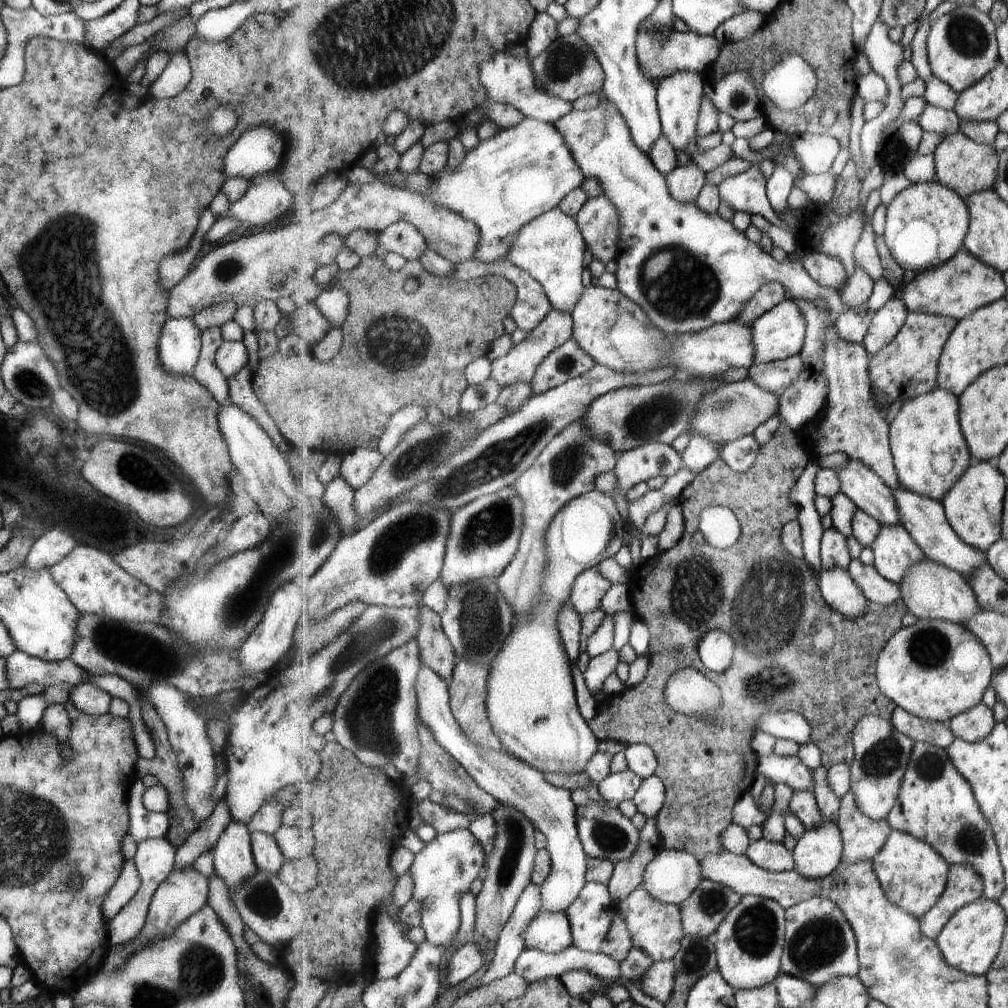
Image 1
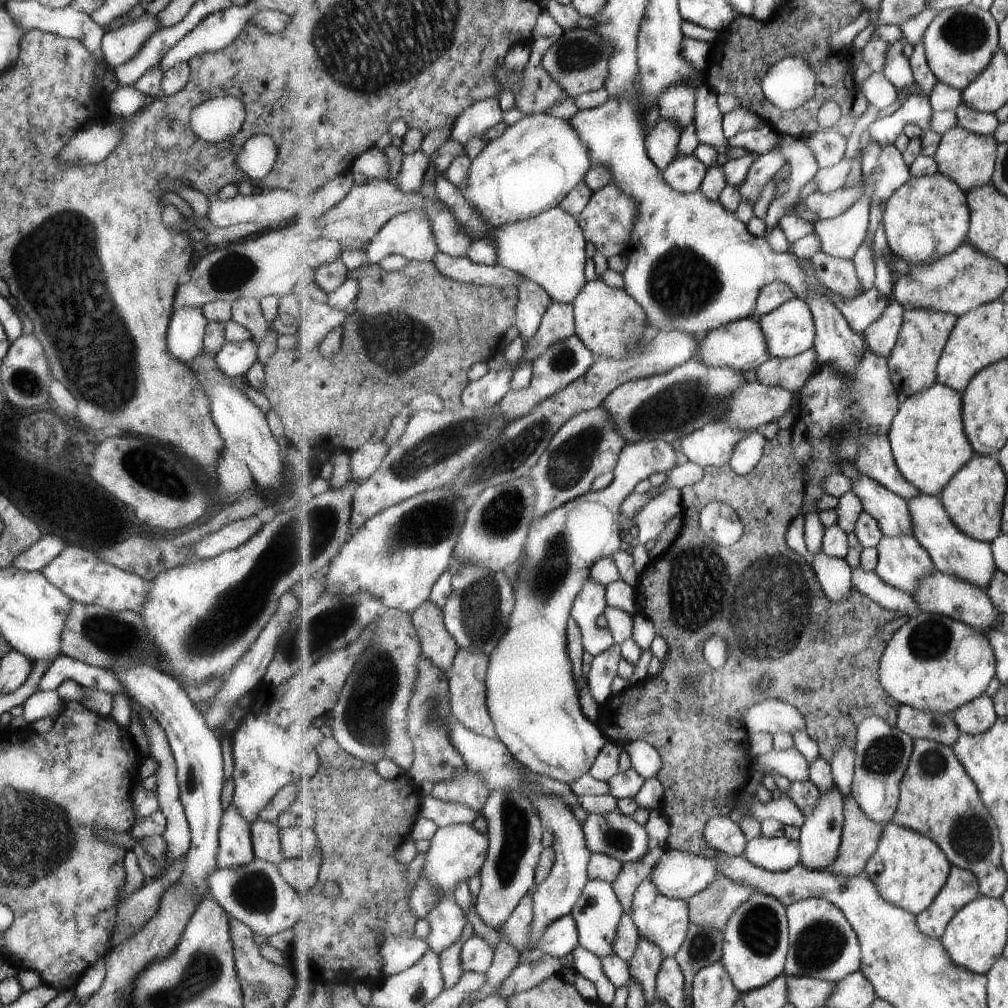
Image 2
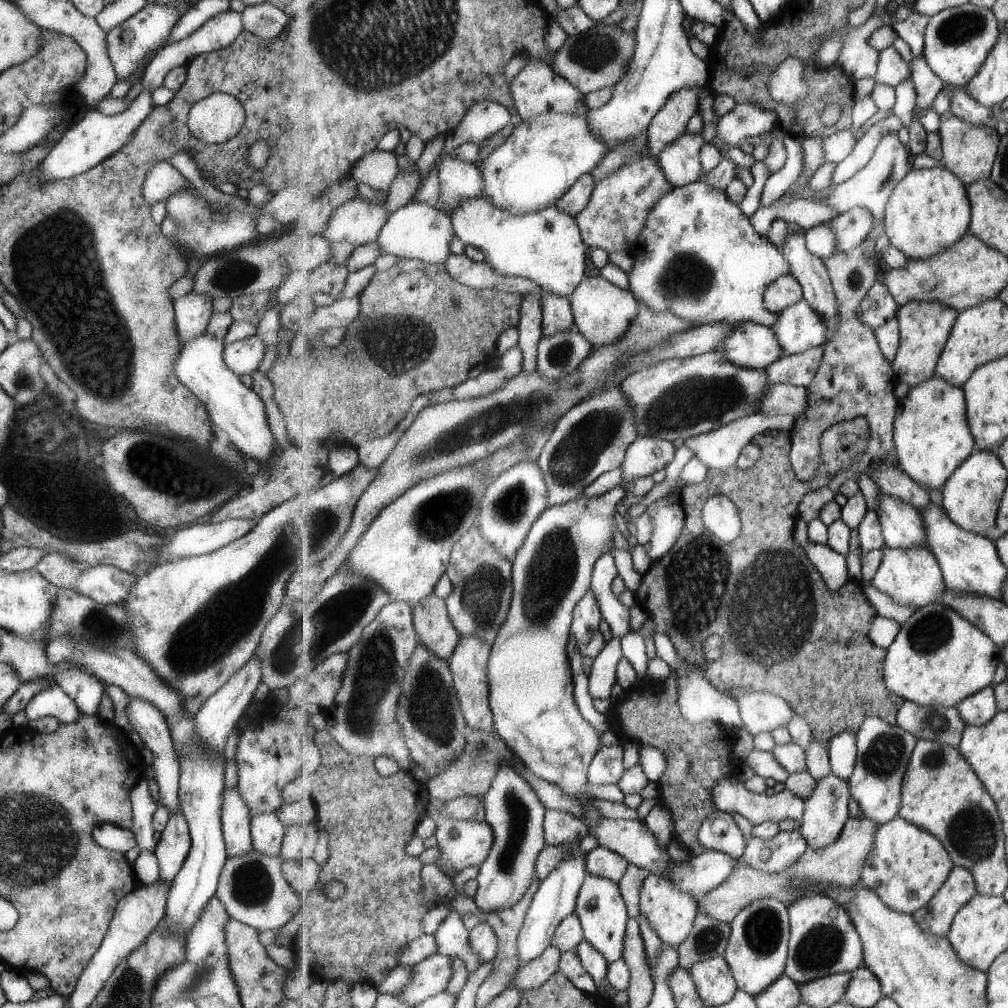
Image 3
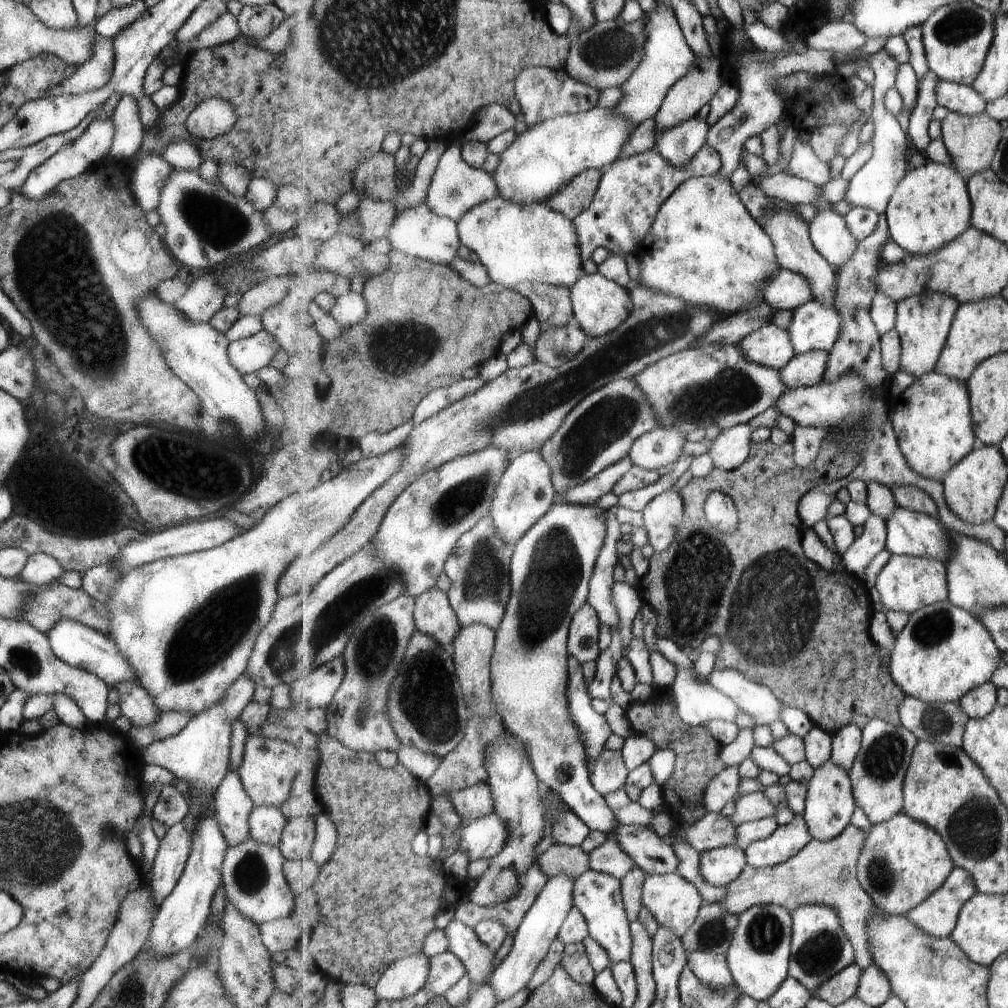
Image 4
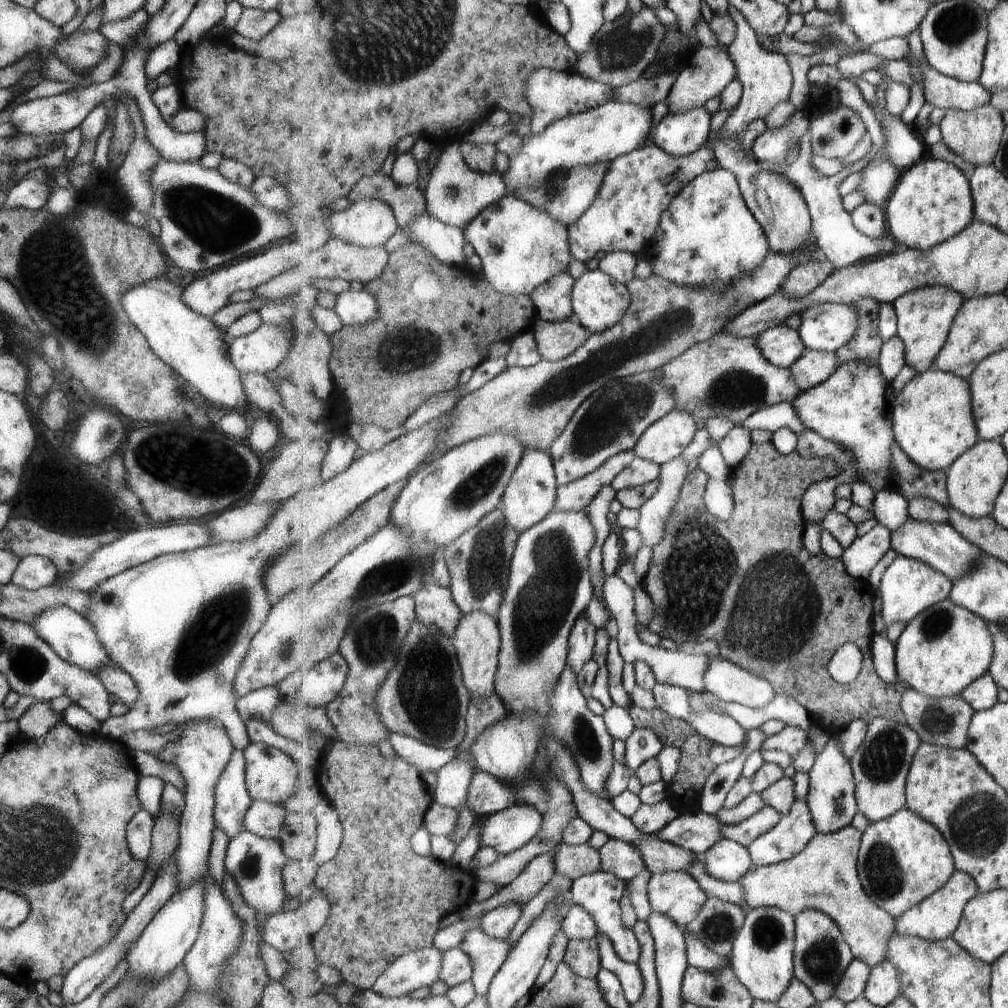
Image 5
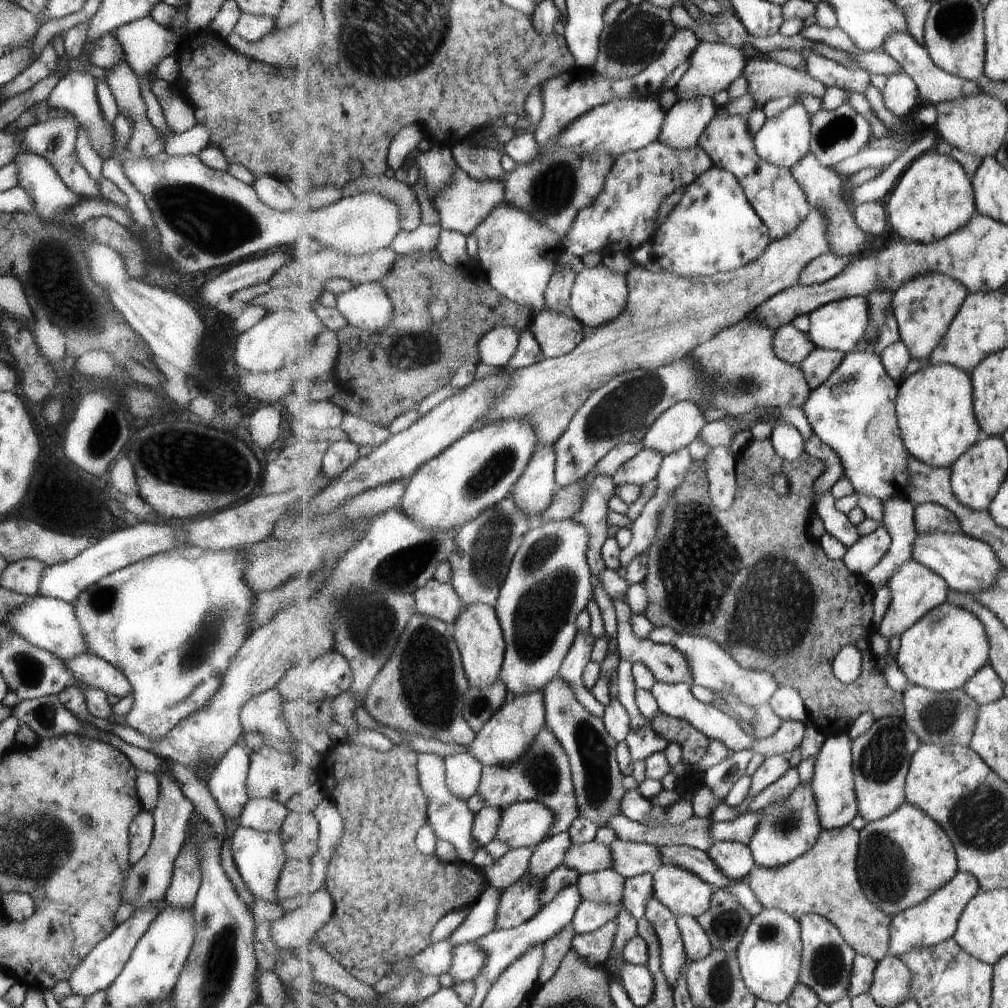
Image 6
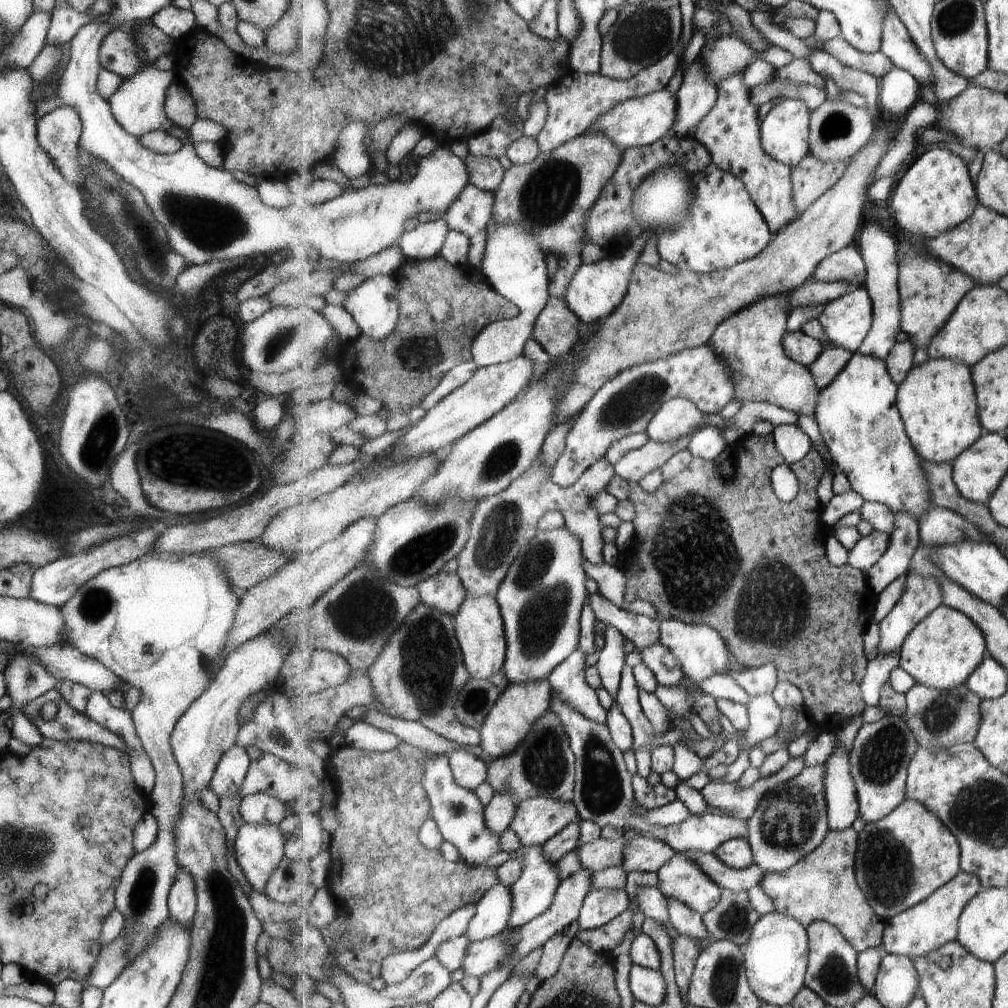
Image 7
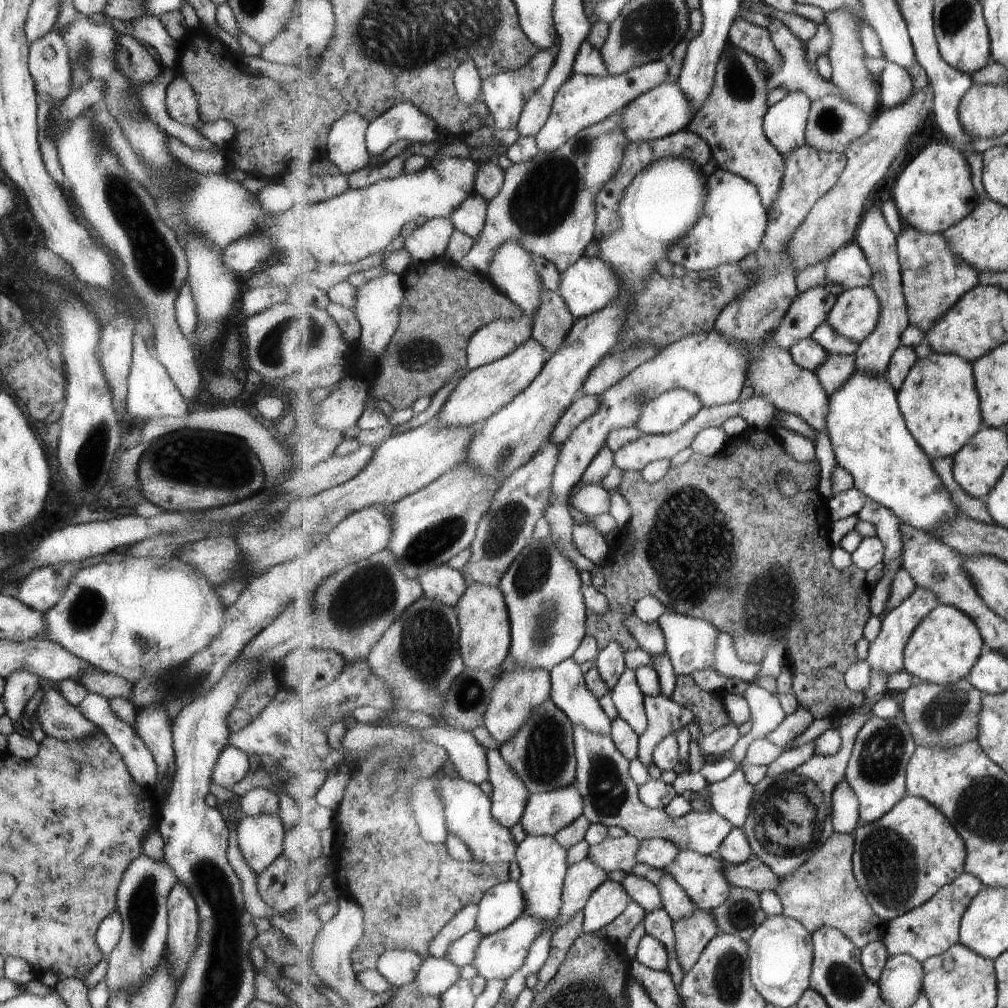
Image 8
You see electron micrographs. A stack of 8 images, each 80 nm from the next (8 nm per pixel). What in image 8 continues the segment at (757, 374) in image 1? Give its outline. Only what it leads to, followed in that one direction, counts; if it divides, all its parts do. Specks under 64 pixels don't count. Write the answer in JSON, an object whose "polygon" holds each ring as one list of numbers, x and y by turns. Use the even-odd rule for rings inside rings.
{"polygon":[[828,354,825,364,818,368,817,376,824,385,825,392,836,391,857,369,854,355]]}

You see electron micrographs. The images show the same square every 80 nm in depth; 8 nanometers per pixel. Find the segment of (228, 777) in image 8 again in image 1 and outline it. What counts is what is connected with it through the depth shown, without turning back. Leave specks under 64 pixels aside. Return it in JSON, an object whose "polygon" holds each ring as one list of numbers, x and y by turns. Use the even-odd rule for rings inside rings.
{"polygon":[[232,819,227,822,213,844,213,869,227,886,237,886,255,874,247,823]]}

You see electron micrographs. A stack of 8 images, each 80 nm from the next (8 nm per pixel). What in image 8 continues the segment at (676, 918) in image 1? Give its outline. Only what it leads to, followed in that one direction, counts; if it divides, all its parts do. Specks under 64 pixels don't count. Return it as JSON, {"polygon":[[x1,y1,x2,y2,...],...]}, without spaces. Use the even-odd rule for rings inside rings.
{"polygon":[[681,851,664,873,678,881,699,909,712,911,729,898,733,888,722,870,723,861,719,855]]}

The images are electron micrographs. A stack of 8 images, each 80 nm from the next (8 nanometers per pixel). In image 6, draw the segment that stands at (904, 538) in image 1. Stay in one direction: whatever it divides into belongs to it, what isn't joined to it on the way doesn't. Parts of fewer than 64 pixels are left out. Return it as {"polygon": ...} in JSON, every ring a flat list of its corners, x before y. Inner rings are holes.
{"polygon":[[914,560,903,564,889,578,887,587,891,590,891,606,889,606,887,616,884,616,882,624,877,629,879,634,887,640,891,640,893,636,901,638,905,632,909,631,909,628,921,621,927,612,933,611,933,608,941,606,949,599,950,587,945,578]]}

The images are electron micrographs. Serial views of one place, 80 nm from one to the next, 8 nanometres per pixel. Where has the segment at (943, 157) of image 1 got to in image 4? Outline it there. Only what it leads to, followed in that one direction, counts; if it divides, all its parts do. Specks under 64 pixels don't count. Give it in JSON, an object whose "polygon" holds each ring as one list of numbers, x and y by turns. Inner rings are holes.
{"polygon":[[988,111,976,116,964,116,955,112,942,121,941,139,945,144,949,154,953,156,953,167,961,174,965,175,967,170,971,173,983,172,992,169,997,150,1000,148,1004,129,999,120,995,120]]}

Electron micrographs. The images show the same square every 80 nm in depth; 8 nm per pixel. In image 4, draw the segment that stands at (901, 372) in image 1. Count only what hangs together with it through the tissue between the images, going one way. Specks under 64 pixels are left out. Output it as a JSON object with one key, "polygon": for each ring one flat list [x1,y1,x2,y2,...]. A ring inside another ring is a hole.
{"polygon":[[925,292,925,294,905,298,898,303,895,330,902,341,901,372,917,379,935,371,937,362,948,343,959,308,961,308,961,302,957,298,941,292]]}

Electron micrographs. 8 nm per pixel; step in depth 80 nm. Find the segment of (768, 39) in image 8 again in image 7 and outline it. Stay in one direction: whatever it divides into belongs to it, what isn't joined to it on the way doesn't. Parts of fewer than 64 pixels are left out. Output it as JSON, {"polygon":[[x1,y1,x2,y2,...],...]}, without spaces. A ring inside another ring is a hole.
{"polygon":[[721,3,720,12,729,17,731,24,733,24,738,34,737,38,745,41,756,51,764,51,773,46,773,44,753,26,750,12,744,10,739,4]]}

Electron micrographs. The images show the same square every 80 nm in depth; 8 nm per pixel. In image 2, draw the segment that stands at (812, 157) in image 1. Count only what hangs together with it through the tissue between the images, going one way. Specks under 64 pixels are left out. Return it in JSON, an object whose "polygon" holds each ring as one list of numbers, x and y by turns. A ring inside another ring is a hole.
{"polygon":[[832,129,805,138,805,144,815,154,820,169,829,169,842,162,847,156,848,142,849,140,843,134]]}

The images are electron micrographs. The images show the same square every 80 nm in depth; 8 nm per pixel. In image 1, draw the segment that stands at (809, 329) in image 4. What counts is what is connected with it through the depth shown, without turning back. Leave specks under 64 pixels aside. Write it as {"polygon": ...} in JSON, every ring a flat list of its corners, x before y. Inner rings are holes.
{"polygon":[[792,297,776,308,769,310,761,319,752,324,753,344,757,348,756,363,769,363,782,361,801,354,805,348,806,336,808,335,809,324,805,322,805,312,801,310,801,304]]}

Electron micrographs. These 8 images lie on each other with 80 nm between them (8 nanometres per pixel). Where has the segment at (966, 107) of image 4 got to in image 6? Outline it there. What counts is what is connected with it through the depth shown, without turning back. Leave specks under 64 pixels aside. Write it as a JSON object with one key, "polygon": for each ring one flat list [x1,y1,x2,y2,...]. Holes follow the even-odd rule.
{"polygon":[[893,32,884,43,884,51,893,56,901,66,904,73,911,76,915,80,915,84,919,88,920,97,926,105,941,104,948,100,957,100,957,98,969,98,982,92,977,81,964,80,963,78,952,76,942,70,933,62,933,58,929,56,927,48,916,42,915,38,909,32]]}

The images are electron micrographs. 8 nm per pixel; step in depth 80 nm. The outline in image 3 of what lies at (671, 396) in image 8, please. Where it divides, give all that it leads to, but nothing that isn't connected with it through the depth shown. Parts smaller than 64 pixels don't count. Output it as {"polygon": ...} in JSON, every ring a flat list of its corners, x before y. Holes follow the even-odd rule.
{"polygon":[[641,436,638,440,628,449,628,455,625,458,623,466,623,480,621,484,617,486,609,494,603,494,603,496,597,496,597,498,589,498,582,496,579,499,567,502,567,504,553,505,544,512,544,515,537,520,536,524,533,524,532,531,529,532,528,539,519,550,517,550,517,556,512,561,512,580,513,580,513,597,512,607,509,608,508,619,505,620,504,627,501,628,495,643,492,645,492,652,490,655,490,662,488,667,488,678,489,687,491,692,490,705,496,721,496,732,509,744,509,748,516,755,516,757,528,767,537,777,545,780,546,782,555,784,563,794,566,796,572,796,579,801,579,809,582,812,583,818,587,821,587,825,597,826,601,824,601,820,605,820,605,816,597,810,597,806,591,802,591,800,597,800,593,796,589,796,587,792,587,784,589,783,588,774,593,763,596,759,597,754,602,750,601,747,601,734,593,728,592,724,589,724,583,716,581,716,580,709,577,708,576,697,574,696,575,684,573,684,573,672,571,672,571,662,569,662,569,656,567,656,567,644,571,638,572,621,574,618,574,611,577,604,580,604,581,600,587,596,589,588,591,588,591,574,593,574,593,566,595,562,599,561,611,548,613,548,615,542,615,535,618,534,618,509,625,500,625,496,628,496,627,490,625,490,625,484,631,482,631,480,637,480,637,478,646,478,652,476,656,471,664,470,675,460,675,446,673,442,669,440,662,440,657,436]]}

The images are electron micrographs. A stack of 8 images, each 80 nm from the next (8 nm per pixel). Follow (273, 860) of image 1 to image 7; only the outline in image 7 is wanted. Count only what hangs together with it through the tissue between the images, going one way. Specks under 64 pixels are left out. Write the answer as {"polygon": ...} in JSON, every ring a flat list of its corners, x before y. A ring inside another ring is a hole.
{"polygon":[[255,793,240,799,239,814,243,823,277,825,286,815,286,808,272,796]]}

